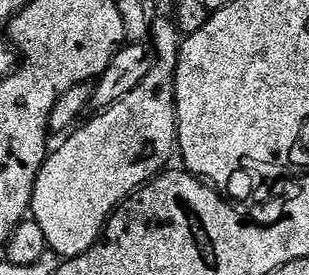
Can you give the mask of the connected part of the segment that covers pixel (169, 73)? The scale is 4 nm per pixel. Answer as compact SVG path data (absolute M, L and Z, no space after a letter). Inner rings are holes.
M172 21L165 22L162 26L154 25L151 30L151 45L155 51L155 61L151 72L147 72L143 84L139 84L135 92L127 92L127 96L123 96L123 100L119 100L114 106L94 113L92 115L94 118L89 123L86 121L78 125L64 139L66 142L57 151L54 149L42 164L33 189L31 218L39 224L39 228L43 228L43 236L47 236L49 250L59 259L83 256L83 252L87 252L101 239L105 223L109 221L114 210L129 195L135 193L146 182L150 182L152 178L156 178L170 165L169 157L172 154L174 157L177 146L175 80L177 57L181 51L182 41L182 35Z

